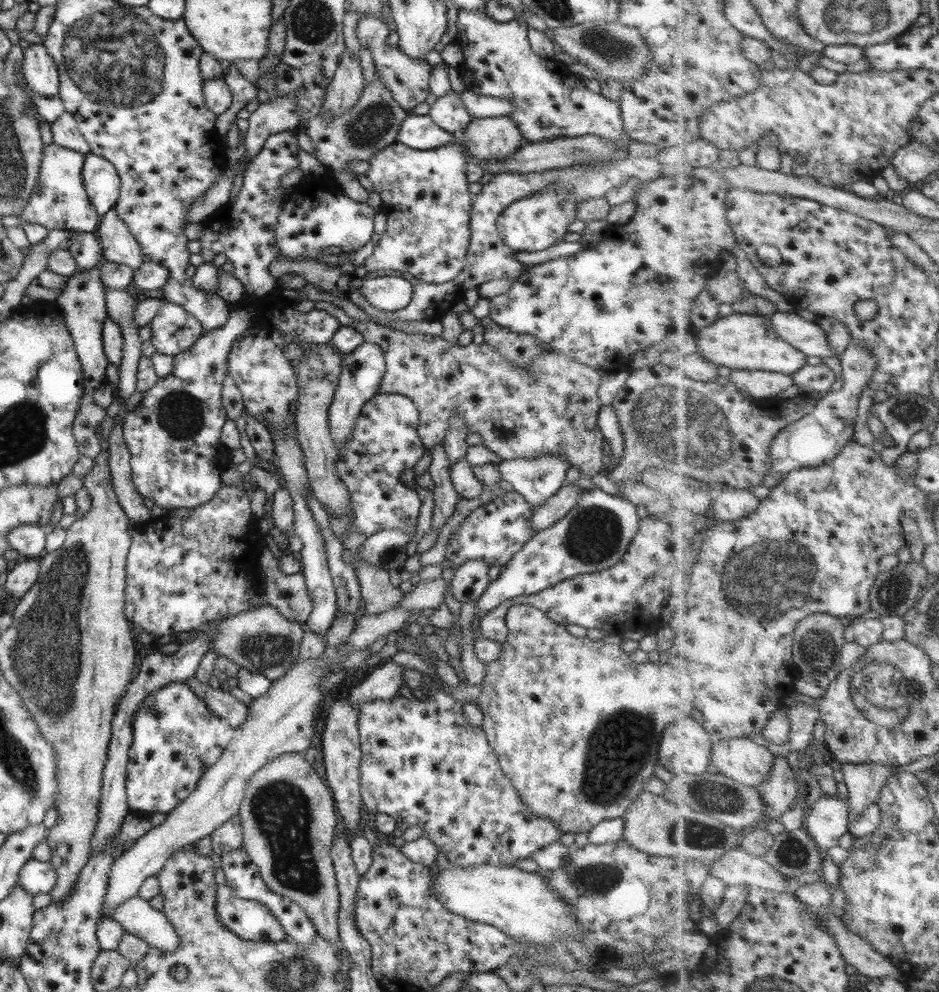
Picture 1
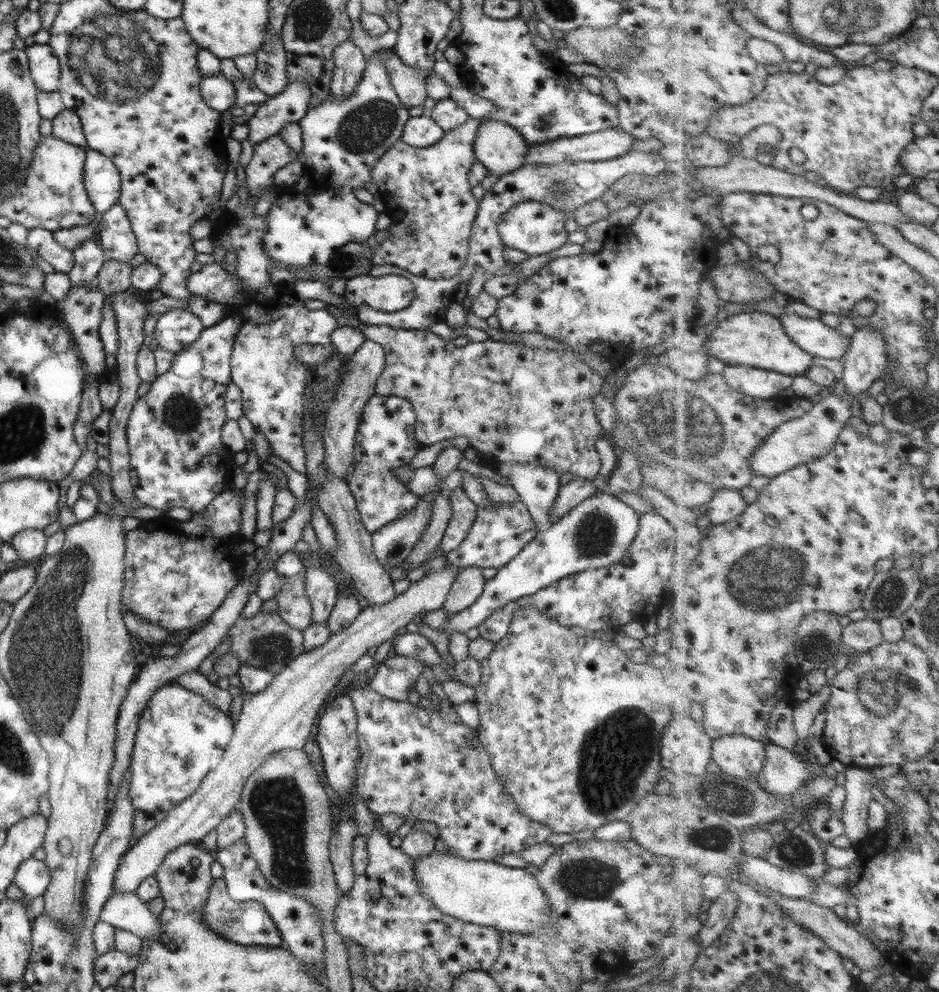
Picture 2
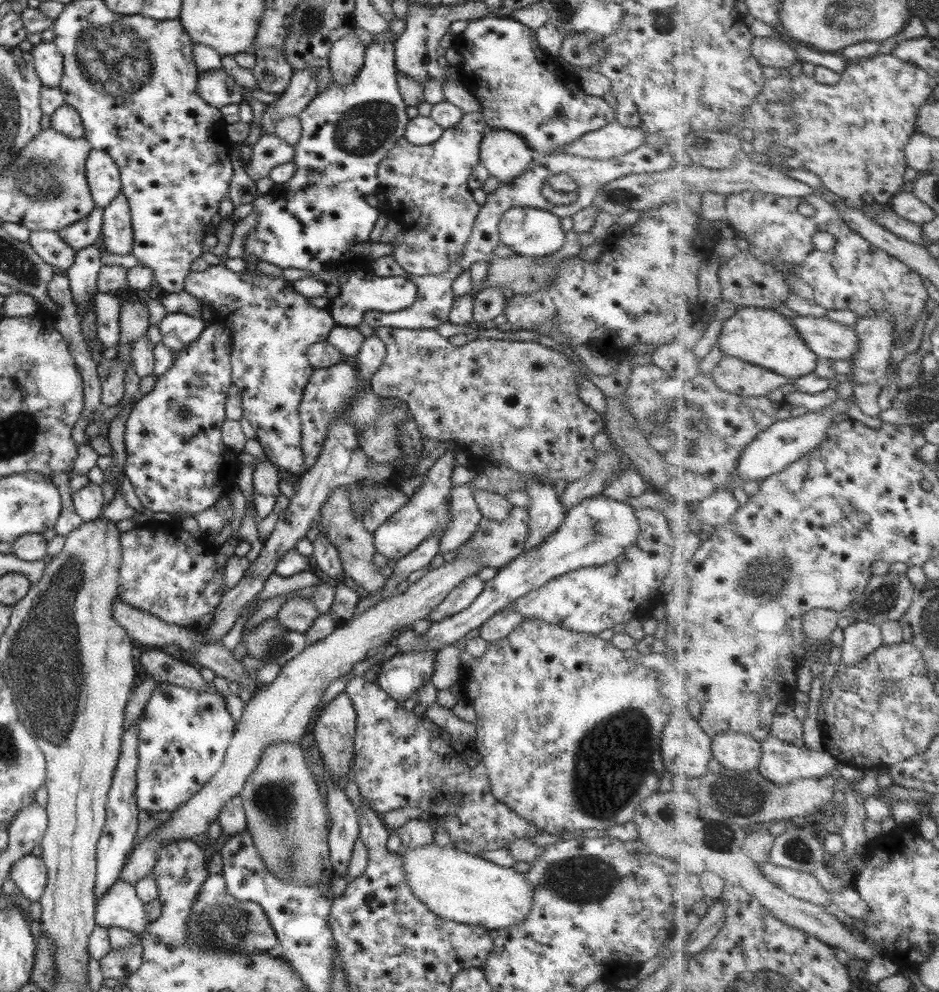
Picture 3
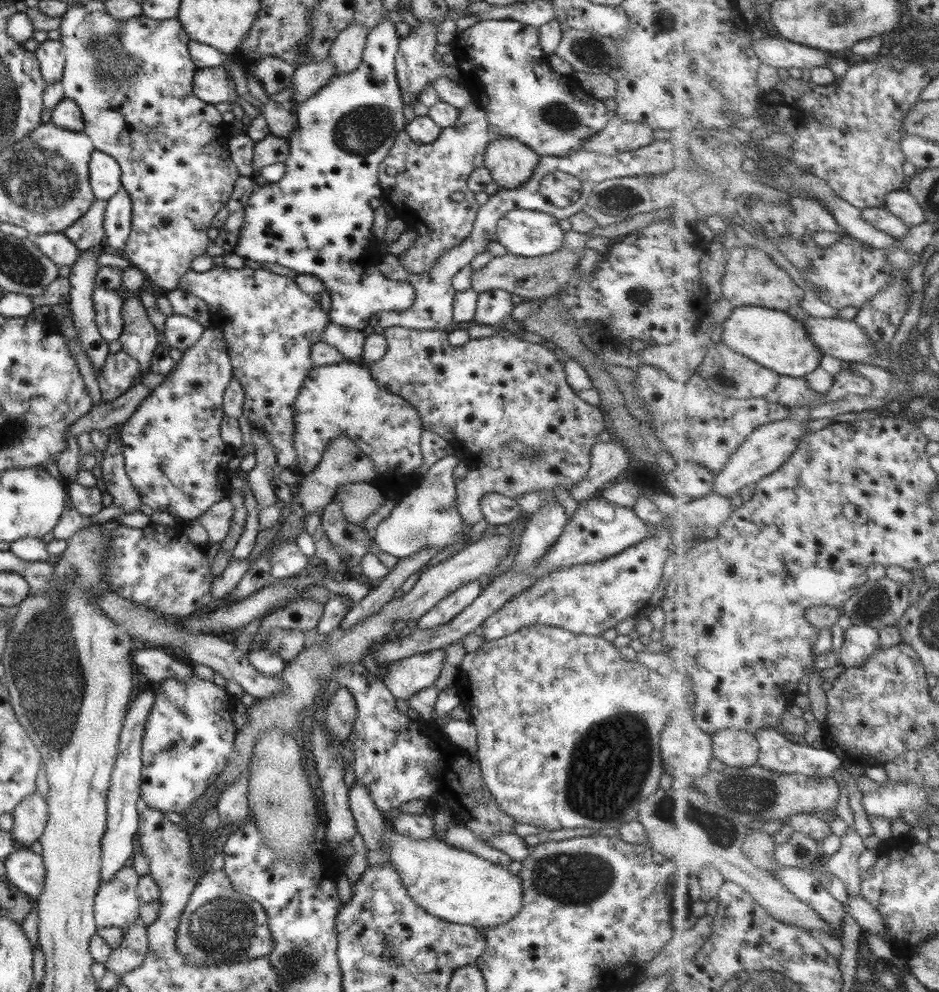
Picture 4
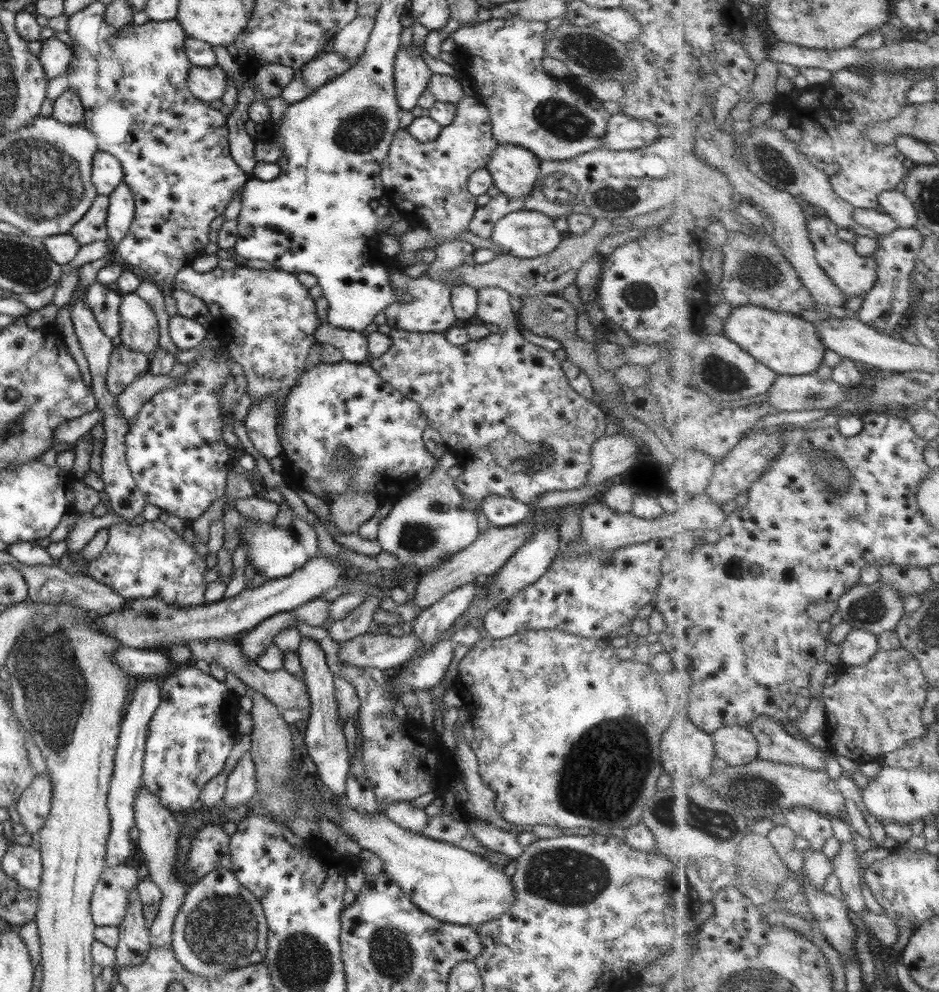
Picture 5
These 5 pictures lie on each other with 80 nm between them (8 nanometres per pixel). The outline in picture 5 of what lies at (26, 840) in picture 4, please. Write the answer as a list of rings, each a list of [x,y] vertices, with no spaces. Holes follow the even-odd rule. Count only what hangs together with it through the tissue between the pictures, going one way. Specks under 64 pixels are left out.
[[[47,770],[41,775],[33,776],[21,797],[16,801],[15,813],[19,815],[19,823],[23,824],[25,834],[33,836],[44,825],[51,806],[51,783]]]

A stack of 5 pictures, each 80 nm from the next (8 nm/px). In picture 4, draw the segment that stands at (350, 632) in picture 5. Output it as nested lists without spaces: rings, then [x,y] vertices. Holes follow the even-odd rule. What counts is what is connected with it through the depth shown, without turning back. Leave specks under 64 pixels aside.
[[[427,547],[407,558],[398,559],[390,571],[382,579],[376,581],[359,602],[353,603],[348,608],[336,630],[350,629],[351,626],[361,622],[370,614],[375,614],[380,606],[394,598],[394,594],[400,590],[400,586],[405,582],[407,576],[426,566],[429,559],[433,558],[433,554],[437,551],[436,548]]]

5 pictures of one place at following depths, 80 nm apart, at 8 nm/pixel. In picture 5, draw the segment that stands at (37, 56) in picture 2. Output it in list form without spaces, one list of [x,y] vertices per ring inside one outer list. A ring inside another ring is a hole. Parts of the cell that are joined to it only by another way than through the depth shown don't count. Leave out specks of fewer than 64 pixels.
[[[55,36],[41,42],[38,61],[47,80],[64,74],[69,60],[71,60],[70,48],[65,43],[56,39]]]

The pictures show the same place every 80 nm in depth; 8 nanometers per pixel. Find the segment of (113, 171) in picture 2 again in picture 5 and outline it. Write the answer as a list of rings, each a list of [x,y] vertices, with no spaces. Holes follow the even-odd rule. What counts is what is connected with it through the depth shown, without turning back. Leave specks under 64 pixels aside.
[[[101,151],[93,155],[90,181],[97,195],[108,197],[122,181],[122,176],[122,168],[117,159]]]

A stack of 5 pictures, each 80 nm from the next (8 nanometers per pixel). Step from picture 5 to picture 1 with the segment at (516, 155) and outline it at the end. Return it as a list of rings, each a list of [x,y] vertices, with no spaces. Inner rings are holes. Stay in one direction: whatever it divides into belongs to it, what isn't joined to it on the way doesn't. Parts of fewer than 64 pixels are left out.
[[[506,116],[472,118],[462,130],[460,144],[477,160],[500,163],[520,145],[517,125]]]

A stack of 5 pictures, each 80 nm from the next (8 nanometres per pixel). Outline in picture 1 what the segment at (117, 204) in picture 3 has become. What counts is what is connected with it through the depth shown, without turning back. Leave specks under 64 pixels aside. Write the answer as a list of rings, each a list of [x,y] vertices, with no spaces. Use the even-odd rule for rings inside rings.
[[[112,208],[100,217],[95,235],[100,242],[102,259],[123,264],[135,274],[143,263],[143,254],[125,223],[116,217]]]

